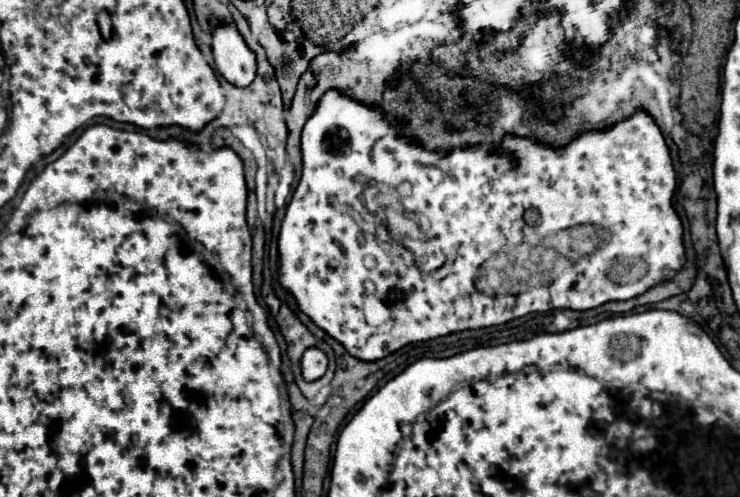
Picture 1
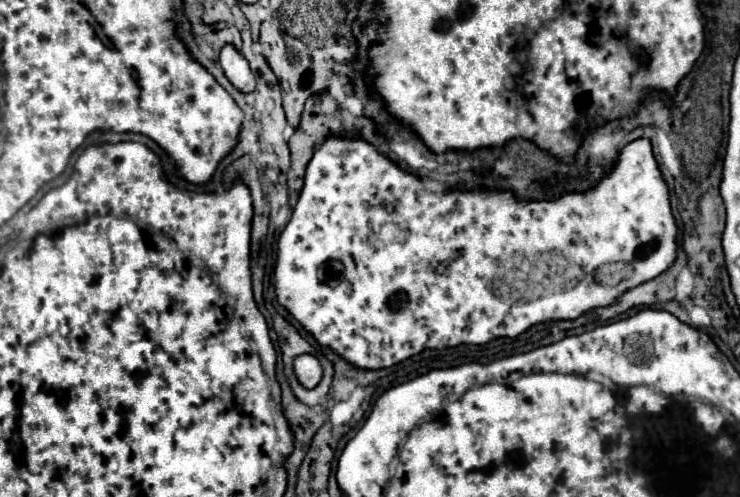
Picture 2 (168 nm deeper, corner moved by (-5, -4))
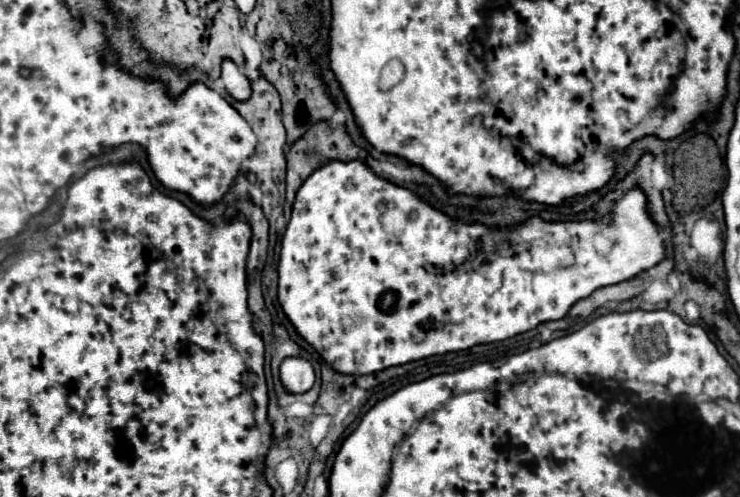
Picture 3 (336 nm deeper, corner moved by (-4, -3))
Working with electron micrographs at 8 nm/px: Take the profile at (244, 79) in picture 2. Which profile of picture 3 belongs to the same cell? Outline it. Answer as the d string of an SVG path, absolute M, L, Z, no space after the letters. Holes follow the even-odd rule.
M225 59L221 67L223 67L221 79L223 79L227 91L231 93L231 97L237 99L237 101L249 99L249 95L251 95L251 83L249 83L249 79L241 73L241 69L239 69L231 59Z

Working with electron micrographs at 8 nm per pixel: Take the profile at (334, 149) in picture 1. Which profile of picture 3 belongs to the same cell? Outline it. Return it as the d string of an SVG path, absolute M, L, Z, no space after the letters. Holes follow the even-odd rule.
M353 159L353 161L327 161L319 169L315 169L309 179L301 185L297 191L297 199L293 203L293 213L283 241L281 241L281 257L277 265L278 293L277 298L289 321L295 325L297 333L309 341L317 353L339 373L349 375L369 375L381 369L387 369L391 365L403 365L409 361L417 361L429 355L441 355L449 351L463 351L469 347L475 347L479 343L495 343L509 339L517 333L525 333L529 329L535 329L539 323L563 319L567 311L579 301L589 297L595 289L617 285L621 281L629 281L637 277L639 273L659 265L665 259L665 245L663 245L663 233L659 225L653 221L649 209L647 209L647 195L645 191L635 185L629 191L625 191L617 201L611 213L599 221L587 219L587 221L543 221L541 217L529 217L523 223L495 229L485 227L479 223L459 223L439 209L425 203L419 195L413 191L399 187L383 177L379 177L365 161Z

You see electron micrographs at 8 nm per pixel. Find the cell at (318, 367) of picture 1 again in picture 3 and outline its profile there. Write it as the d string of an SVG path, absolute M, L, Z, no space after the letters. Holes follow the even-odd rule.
M289 357L281 363L281 381L289 393L305 393L315 383L313 365L303 357Z

